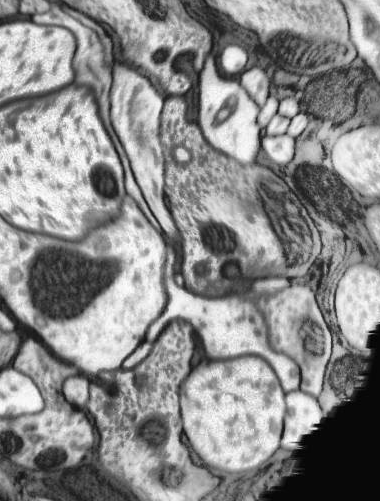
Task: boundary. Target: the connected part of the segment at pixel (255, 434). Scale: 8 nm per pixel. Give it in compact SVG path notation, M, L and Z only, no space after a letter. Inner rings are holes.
M239 357L229 361L203 359L181 385L181 417L183 431L193 451L203 459L205 467L225 473L261 471L267 459L279 449L285 417L285 391L269 363L261 357Z

